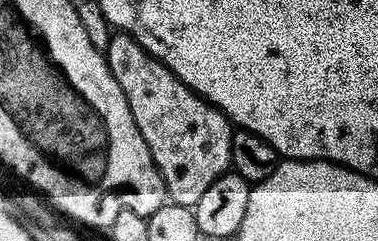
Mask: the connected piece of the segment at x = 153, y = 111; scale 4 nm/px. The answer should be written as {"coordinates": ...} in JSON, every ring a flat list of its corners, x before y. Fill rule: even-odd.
{"coordinates":[[115,31,111,35,105,53,108,66,112,70,112,78,120,82,120,90,124,90,124,98,128,98,128,110,132,110,132,118,144,134,144,142,148,142,148,150,152,154,154,164,160,170,166,194,171,204,179,204,185,208,193,208,204,190,216,182,231,167,232,138,234,132,230,119,220,109,208,103,203,96,198,96,168,66,164,66,140,42,136,42,126,32]]}

